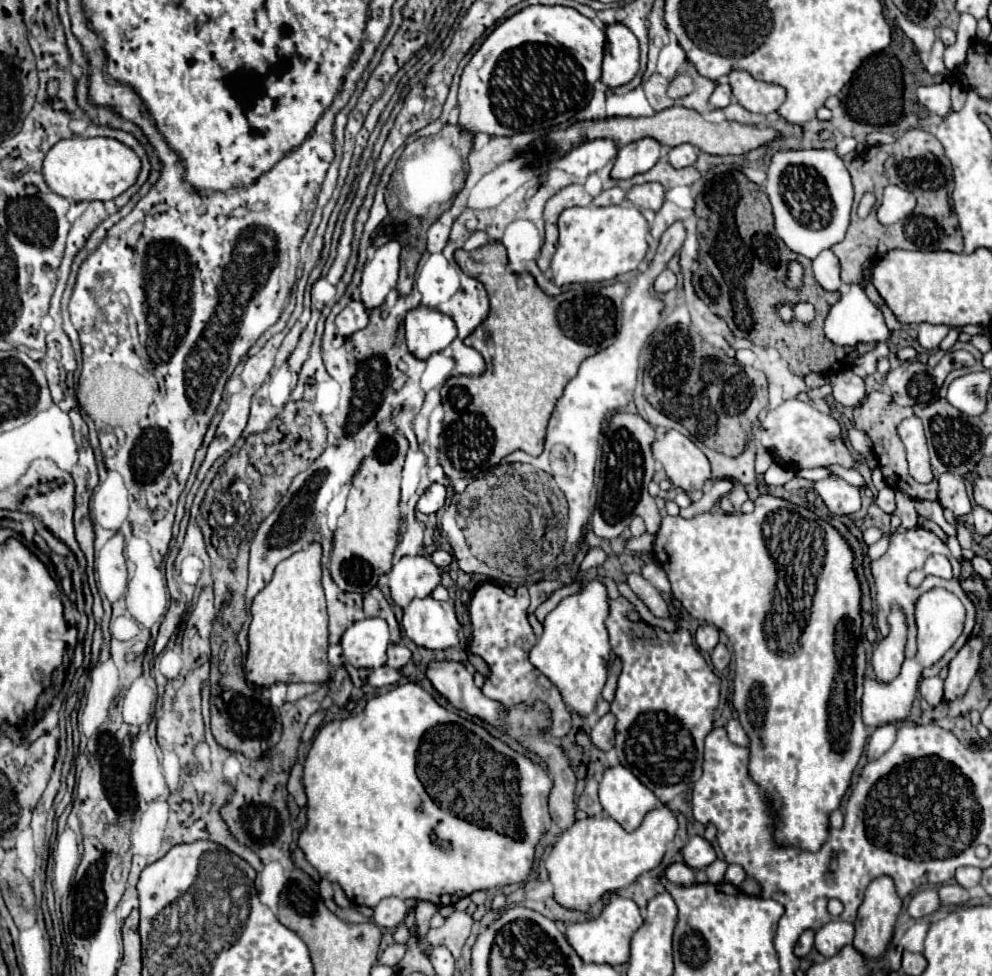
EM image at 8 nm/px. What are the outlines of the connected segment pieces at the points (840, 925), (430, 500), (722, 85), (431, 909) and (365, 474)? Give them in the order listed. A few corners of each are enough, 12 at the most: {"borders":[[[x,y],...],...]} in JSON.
{"borders":[[[829,921],[815,933],[815,949],[833,957],[853,943],[853,923]],[[433,483],[419,499],[417,509],[437,513],[447,499],[445,487]],[[719,81],[709,105],[723,109],[731,103],[731,85]],[[429,901],[415,905],[415,917],[419,923],[419,939],[425,939],[429,921],[437,907]],[[381,437],[337,521],[331,577],[367,593],[391,571],[409,441]]]}

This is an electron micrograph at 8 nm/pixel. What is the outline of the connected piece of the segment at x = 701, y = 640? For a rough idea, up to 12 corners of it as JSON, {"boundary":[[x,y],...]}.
{"boundary":[[703,625],[695,633],[701,651],[713,651],[719,643],[719,631]]}

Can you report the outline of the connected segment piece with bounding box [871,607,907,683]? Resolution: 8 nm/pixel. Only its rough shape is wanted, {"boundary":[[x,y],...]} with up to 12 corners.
{"boundary":[[889,615],[891,633],[877,645],[871,665],[877,679],[891,683],[903,663],[905,615]]}

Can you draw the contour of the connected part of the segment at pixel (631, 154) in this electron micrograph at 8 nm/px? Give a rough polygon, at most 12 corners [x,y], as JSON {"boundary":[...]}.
{"boundary":[[639,139],[619,149],[613,179],[631,179],[659,161],[661,143]]}

